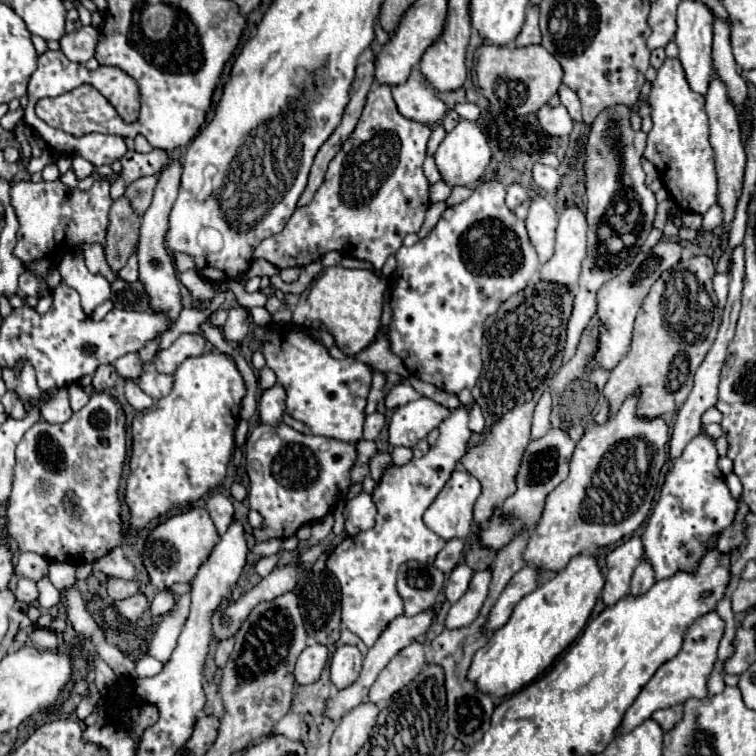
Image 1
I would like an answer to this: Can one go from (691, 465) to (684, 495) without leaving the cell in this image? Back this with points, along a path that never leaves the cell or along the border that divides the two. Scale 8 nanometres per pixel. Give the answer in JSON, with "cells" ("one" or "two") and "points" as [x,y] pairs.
{"cells":"one","points":[[689,480]]}

